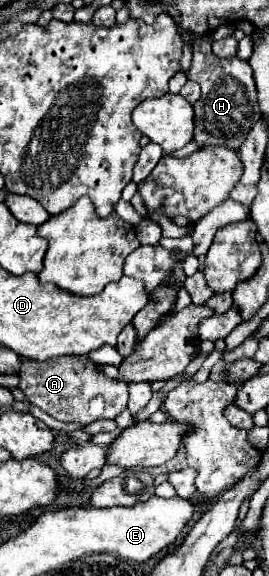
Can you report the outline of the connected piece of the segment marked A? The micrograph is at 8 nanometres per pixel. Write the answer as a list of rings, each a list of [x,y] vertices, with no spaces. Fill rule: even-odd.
[[[59,357],[45,363],[23,361],[19,377],[19,389],[27,395],[27,399],[51,417],[65,423],[89,425],[99,419],[115,419],[121,411],[127,409],[127,385],[103,377],[97,371],[97,365],[89,363],[85,357]]]

